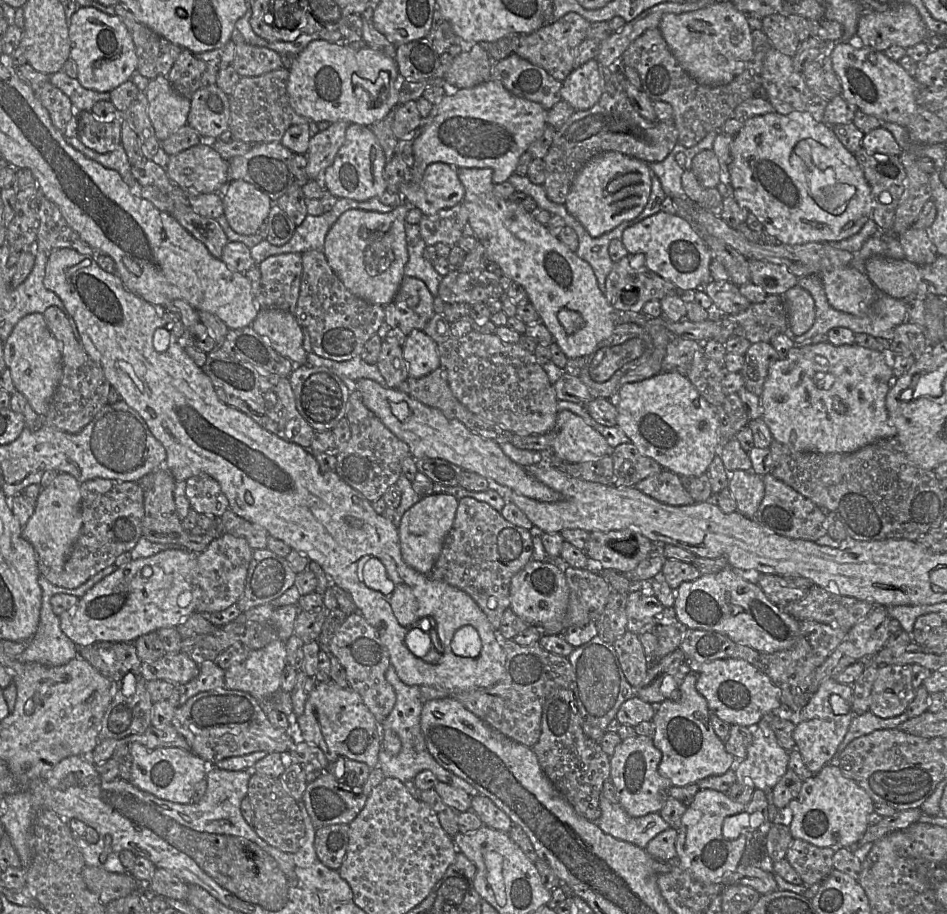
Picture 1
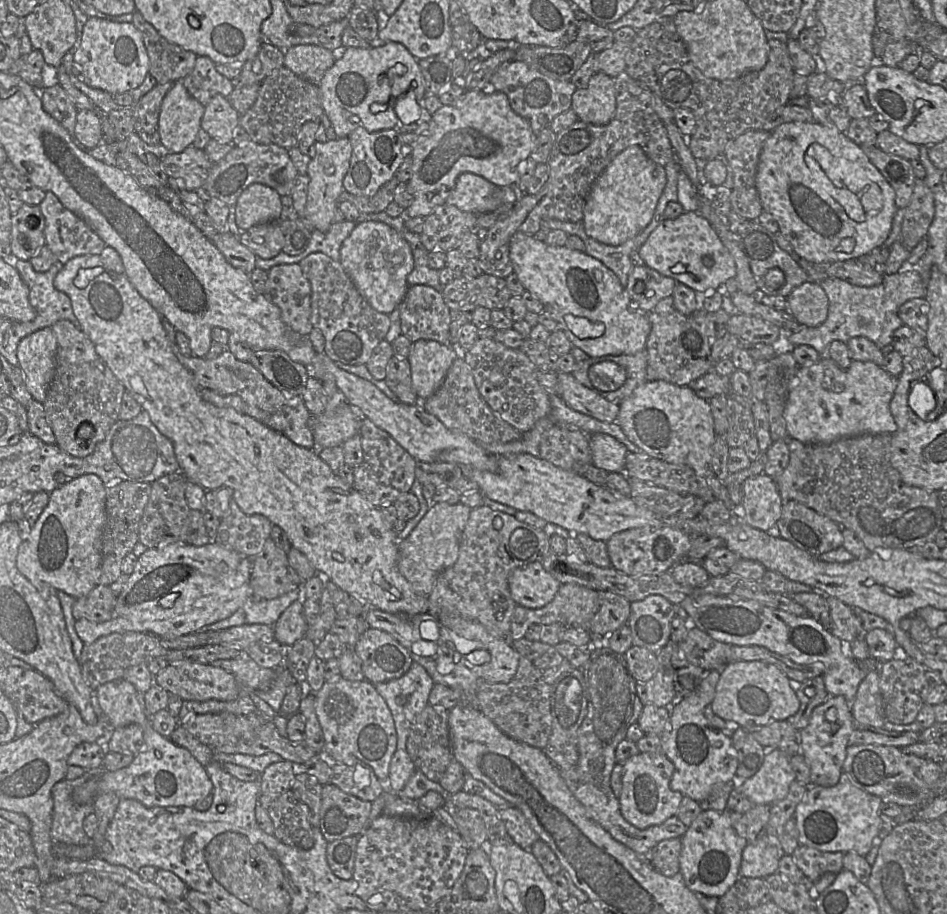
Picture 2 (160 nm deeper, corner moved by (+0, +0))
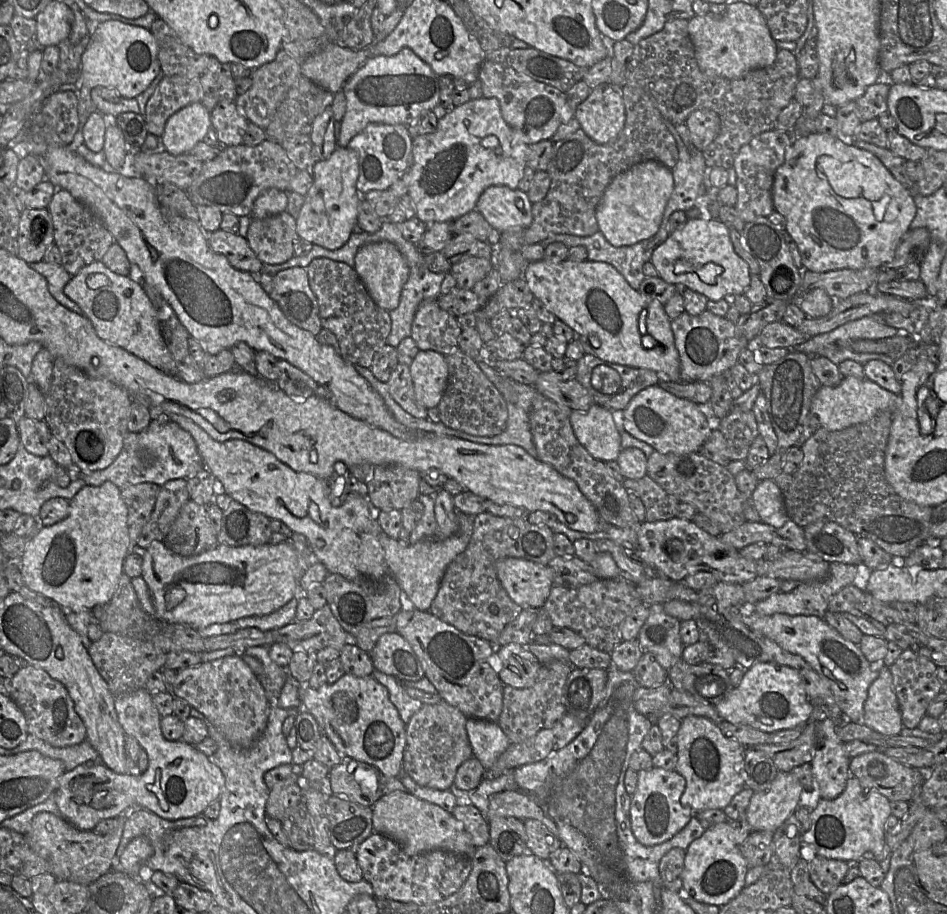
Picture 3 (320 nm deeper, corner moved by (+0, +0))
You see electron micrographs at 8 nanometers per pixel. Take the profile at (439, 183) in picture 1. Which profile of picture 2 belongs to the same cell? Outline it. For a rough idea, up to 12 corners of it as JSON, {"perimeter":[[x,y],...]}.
{"perimeter":[[476,174],[459,175],[445,204],[480,215],[519,198]]}

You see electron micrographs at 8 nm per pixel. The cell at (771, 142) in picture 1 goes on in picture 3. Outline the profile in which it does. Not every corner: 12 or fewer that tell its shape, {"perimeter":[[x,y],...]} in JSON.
{"perimeter":[[794,137],[775,212],[804,270],[879,269],[914,196],[854,138]]}

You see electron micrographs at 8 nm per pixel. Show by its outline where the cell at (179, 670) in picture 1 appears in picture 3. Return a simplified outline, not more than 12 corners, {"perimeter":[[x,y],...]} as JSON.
{"perimeter":[[241,655],[176,671],[169,690],[248,748],[271,706]]}

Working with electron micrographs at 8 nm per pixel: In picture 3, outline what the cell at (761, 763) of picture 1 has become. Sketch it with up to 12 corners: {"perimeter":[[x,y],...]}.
{"perimeter":[[779,771],[754,792],[746,814],[752,831],[774,832],[799,807],[803,787]]}

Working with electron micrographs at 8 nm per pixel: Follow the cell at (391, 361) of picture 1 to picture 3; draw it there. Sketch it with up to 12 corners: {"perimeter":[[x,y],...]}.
{"perimeter":[[399,363],[387,385],[392,398],[415,418],[427,410],[415,397],[409,366]]}

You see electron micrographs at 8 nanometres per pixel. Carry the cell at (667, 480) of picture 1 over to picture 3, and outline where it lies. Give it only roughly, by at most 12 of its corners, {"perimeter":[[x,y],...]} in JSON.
{"perimeter":[[649,476],[625,479],[638,496],[645,521],[677,517],[679,500]]}

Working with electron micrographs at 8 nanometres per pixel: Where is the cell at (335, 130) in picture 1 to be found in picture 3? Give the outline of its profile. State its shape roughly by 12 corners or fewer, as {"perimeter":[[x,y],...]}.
{"perimeter":[[358,154],[314,165],[297,234],[336,250],[357,226]]}

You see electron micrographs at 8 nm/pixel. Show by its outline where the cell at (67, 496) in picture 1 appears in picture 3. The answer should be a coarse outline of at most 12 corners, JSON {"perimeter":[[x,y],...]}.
{"perimeter":[[109,481],[86,485],[19,562],[64,611],[111,601],[130,543]]}

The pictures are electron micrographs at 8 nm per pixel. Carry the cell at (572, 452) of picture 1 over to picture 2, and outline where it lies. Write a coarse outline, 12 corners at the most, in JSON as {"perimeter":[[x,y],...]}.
{"perimeter":[[608,434],[588,435],[592,464],[623,473],[627,447]]}

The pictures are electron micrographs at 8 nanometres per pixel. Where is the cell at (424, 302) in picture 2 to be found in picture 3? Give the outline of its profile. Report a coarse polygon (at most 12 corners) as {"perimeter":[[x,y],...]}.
{"perimeter":[[438,300],[418,306],[410,337],[419,350],[458,350],[456,316]]}

